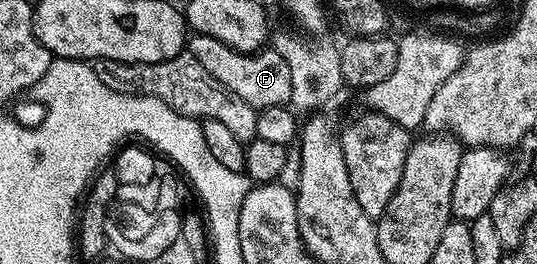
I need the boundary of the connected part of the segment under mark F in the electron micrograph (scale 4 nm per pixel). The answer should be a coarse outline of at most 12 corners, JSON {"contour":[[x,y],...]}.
{"contour":[[197,33],[188,54],[255,109],[291,102],[276,50],[252,55]]}

